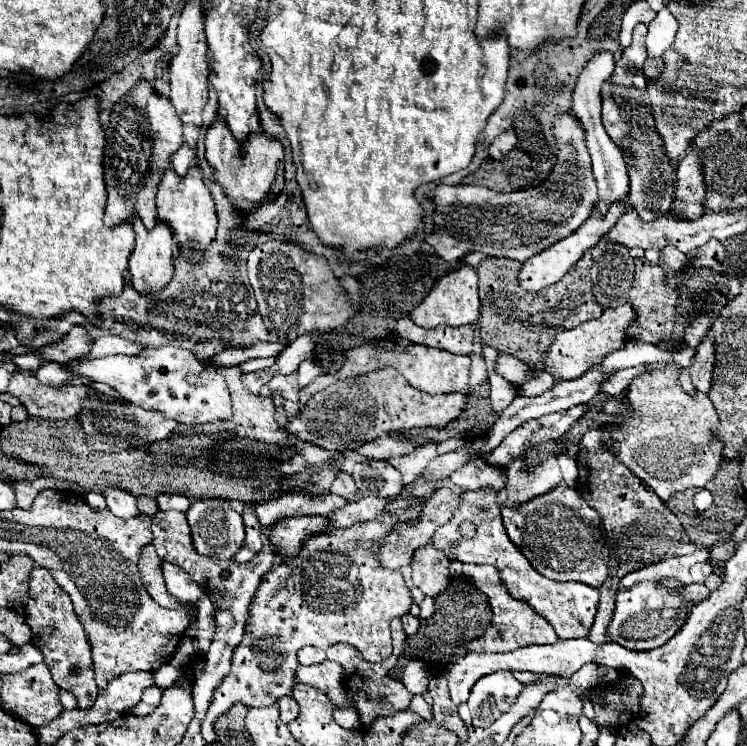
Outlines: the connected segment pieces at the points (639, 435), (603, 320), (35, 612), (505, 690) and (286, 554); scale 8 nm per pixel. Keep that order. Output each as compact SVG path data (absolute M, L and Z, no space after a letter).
M669 364L663 370L635 378L639 384L633 384L627 394L632 416L619 422L617 430L611 434L619 462L649 484L663 502L667 502L675 492L705 488L705 484L715 476L723 452L719 438L711 436L711 428L719 424L717 410L707 394L697 392L695 398L691 398L683 392L679 370L677 364Z
M623 304L615 310L605 310L599 320L589 320L573 330L565 330L557 336L553 342L549 354L545 354L547 372L561 380L575 380L583 376L587 370L591 370L597 362L603 362L603 358L615 350L619 350L627 340L627 330L635 322L635 310L629 304Z
M39 566L29 576L29 600L25 606L25 620L31 628L31 642L43 652L53 682L61 690L71 690L77 698L77 708L89 708L97 698L97 686L93 680L93 660L85 630L73 610L69 596L59 588L49 570Z
M493 672L475 682L469 696L469 710L473 716L473 726L485 728L493 724L509 706L515 702L523 684L517 682L511 672Z
M303 516L303 518L285 518L281 522L277 522L275 526L269 528L269 542L279 550L279 560L281 562L291 562L291 558L301 550L301 544L311 538L317 536L319 532L327 532L329 524L325 516Z

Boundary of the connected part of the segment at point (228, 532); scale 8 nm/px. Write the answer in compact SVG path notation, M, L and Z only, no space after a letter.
M221 498L197 500L191 504L191 508L187 510L185 516L187 516L187 522L191 526L193 546L195 546L197 554L231 560L237 554L237 550L243 546L243 538L245 538L243 518L241 518L241 514L237 514L231 508L229 500L221 500Z

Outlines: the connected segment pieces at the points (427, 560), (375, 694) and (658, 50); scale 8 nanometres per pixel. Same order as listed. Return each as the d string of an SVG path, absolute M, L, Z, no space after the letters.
M433 544L423 546L415 552L411 568L413 568L413 584L425 594L425 596L439 596L445 592L449 584L449 558L433 548Z
M393 618L391 620L391 636L393 636L393 654L389 660L381 662L381 664L371 664L371 662L365 662L361 658L361 654L355 650L355 646L347 644L347 642L339 642L331 648L327 648L327 658L341 664L343 670L345 670L345 676L343 676L343 686L349 688L357 698L355 698L355 706L357 706L357 712L359 712L359 718L365 726L371 726L371 722L375 718L381 718L383 714L393 714L393 712L403 712L409 708L411 700L413 700L413 694L395 678L389 678L389 668L395 668L397 660L403 656L403 650L405 650L405 632L403 632L403 626L401 626L401 620L399 618Z
M663 8L661 12L661 20L653 20L647 28L647 54L649 56L661 56L665 50L671 48L675 34L677 34L677 20L675 16Z

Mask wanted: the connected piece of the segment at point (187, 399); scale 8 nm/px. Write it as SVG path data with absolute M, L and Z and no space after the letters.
M177 346L143 348L135 356L105 356L105 358L75 358L65 362L73 376L87 376L93 382L103 382L117 390L123 400L163 414L167 420L177 420L189 428L199 424L231 420L233 404L221 372L203 364L191 350Z

